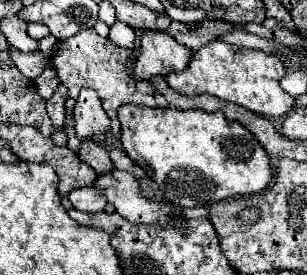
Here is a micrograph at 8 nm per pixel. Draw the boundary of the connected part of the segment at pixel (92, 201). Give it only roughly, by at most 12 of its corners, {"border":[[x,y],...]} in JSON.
{"border":[[95,186],[69,194],[73,208],[103,212],[105,194]]}

